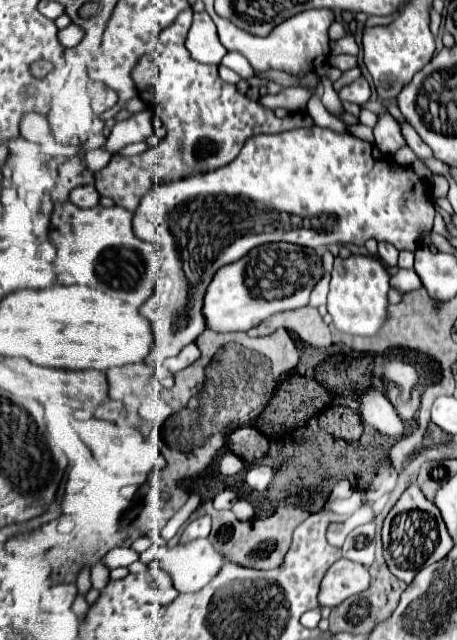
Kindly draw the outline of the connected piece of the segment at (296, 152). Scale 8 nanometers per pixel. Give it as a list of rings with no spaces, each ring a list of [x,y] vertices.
[[[323,127],[255,135],[245,141],[239,157],[229,165],[213,173],[155,185],[141,199],[132,219],[135,235],[155,245],[157,261],[161,265],[155,293],[139,309],[151,323],[155,335],[155,345],[147,361],[159,367],[163,359],[177,355],[183,345],[193,343],[195,337],[205,331],[201,297],[213,279],[213,273],[219,267],[245,257],[253,247],[285,241],[317,251],[335,243],[365,245],[367,239],[375,239],[379,243],[391,243],[399,251],[415,253],[423,235],[433,227],[435,207],[431,201],[431,185],[427,179],[419,177],[411,165],[391,165],[375,147],[377,145],[349,133],[337,133]]]

